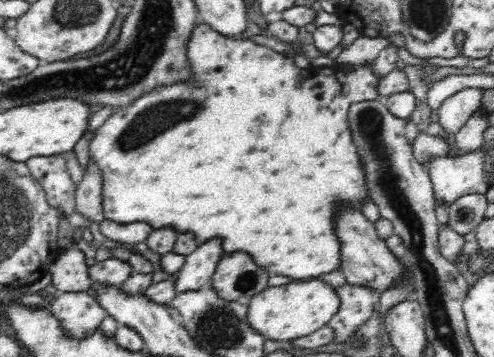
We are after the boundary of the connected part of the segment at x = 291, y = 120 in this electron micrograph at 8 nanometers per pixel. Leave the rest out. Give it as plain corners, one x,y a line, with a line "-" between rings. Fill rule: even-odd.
197,21
191,30
186,43
186,62
190,73
185,79
174,80
170,84
161,84
151,91
137,96
132,102
123,107
114,109
108,119
94,133
91,139
91,153
101,169
104,178
102,207
104,220
113,221
119,225
129,225
139,221
147,221
153,229
163,225
173,225
179,233
191,231
195,233
197,242
202,244
209,238
225,235
223,253
237,250
248,251
267,267
273,275
283,275
292,280
316,278
325,273
341,271
341,238
337,234
337,219
339,211
343,209
357,209
363,203
371,201
371,191
367,187
367,173
353,132
349,127
348,111
352,103
380,99
377,91
379,74
375,72
372,63
367,65
343,65
333,63
331,66
308,66
299,68
292,61
291,55
275,52
275,50
257,45
251,39
241,39
237,36
228,36
213,29
209,24

